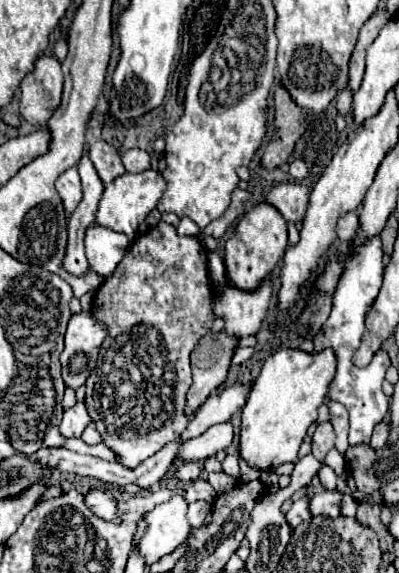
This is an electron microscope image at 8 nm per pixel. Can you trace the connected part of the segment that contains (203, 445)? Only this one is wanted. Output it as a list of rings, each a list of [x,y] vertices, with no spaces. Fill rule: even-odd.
[[[231,422],[215,424],[207,432],[203,432],[199,438],[185,442],[179,450],[179,456],[175,458],[175,464],[181,460],[205,460],[217,454],[219,450],[225,450],[233,442],[233,438],[235,438],[235,430]]]

